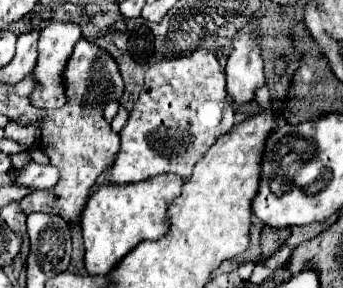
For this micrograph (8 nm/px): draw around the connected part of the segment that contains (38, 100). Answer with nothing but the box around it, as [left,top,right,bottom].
[30,22,80,108]

